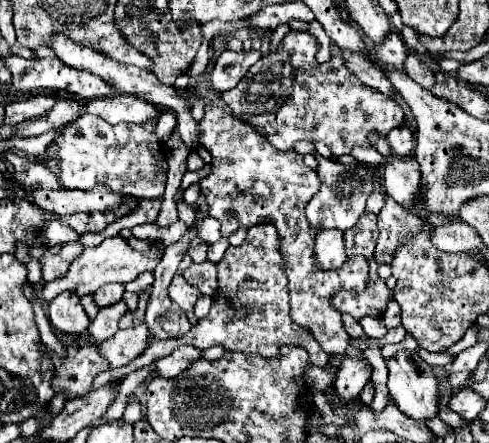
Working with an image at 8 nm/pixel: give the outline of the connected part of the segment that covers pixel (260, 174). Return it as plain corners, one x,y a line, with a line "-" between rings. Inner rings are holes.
207,73
195,77
193,83
191,83
191,87
193,87
195,95
199,95
199,99
203,99
207,105
205,119
199,123
199,139
201,139
203,147
211,153
211,159
213,159
209,175
205,179
201,179
201,195
205,195
209,201
209,215
215,217
217,221
221,221
223,237
231,235
237,227
249,229
253,225
263,223
263,219
269,219
279,231
281,255
287,261
291,317
293,319
341,319
341,313
337,309
333,309
333,305
329,301
331,295
337,293
339,289
349,289
349,291
365,289
365,283
369,277
367,275
369,265
367,265
367,259
363,259
363,257
347,259
343,263
343,267
337,271
321,271
321,267
317,267
317,263
313,263
315,231
311,231
303,209
311,201
311,197
319,191
321,183
319,183
317,173
303,163
303,155
299,155
295,151
285,151
285,153
275,151
273,145
267,143
265,137
257,135
257,131
253,131
253,127
249,127
249,123
241,123
239,119
233,119
233,115
229,115
229,111
225,111
225,107
221,107
221,103
217,103
221,93
211,89
211,85
207,81
-
231,209
235,211
235,215
229,215

